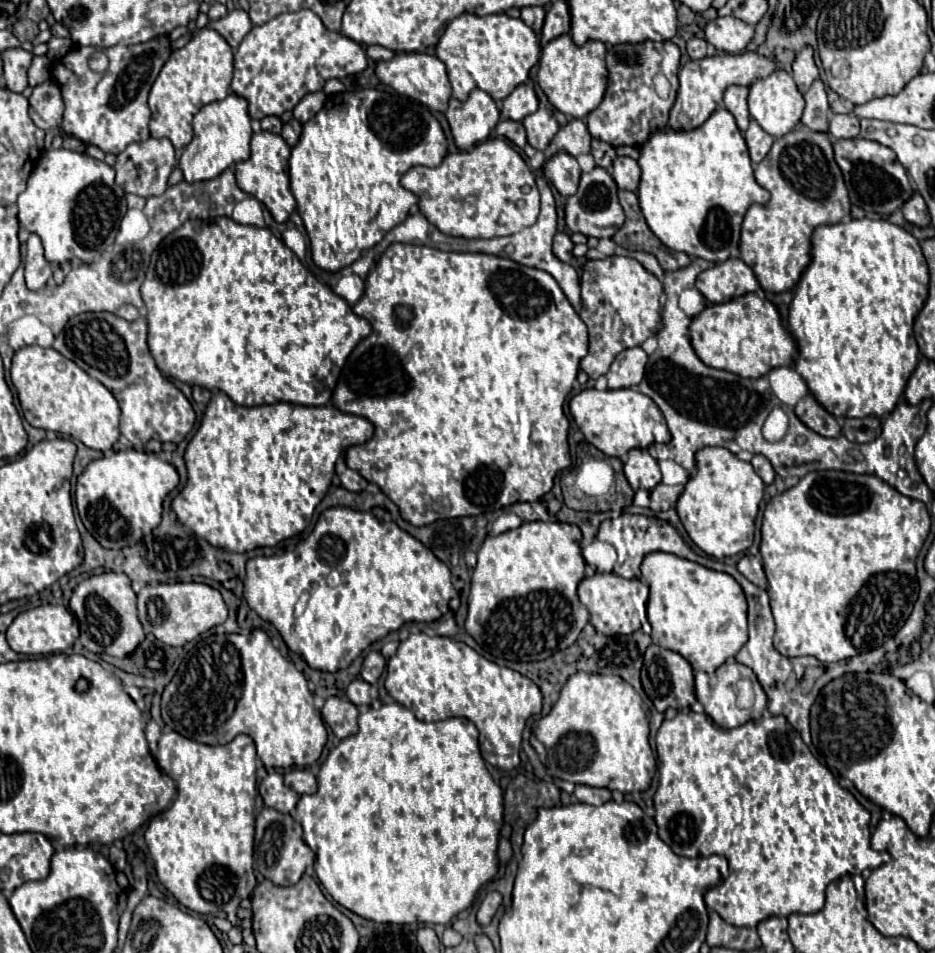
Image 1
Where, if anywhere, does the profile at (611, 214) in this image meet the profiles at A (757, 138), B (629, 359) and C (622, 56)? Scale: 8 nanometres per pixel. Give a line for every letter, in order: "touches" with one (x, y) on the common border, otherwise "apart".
A: apart
B: apart
C: apart

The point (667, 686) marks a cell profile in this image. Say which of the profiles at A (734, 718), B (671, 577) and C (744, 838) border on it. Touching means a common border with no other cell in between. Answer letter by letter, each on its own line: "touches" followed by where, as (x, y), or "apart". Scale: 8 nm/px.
A: touches (694, 687)
B: touches (676, 653)
C: touches (681, 708)

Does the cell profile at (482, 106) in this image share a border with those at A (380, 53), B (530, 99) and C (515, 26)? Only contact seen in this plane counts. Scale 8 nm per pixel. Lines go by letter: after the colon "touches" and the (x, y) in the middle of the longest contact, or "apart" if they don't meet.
A: apart
B: touches (500, 112)
C: touches (478, 89)

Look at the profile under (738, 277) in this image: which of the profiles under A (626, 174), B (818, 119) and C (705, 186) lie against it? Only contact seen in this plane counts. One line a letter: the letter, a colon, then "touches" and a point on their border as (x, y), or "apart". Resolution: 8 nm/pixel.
A: apart
B: apart
C: touches (727, 259)

